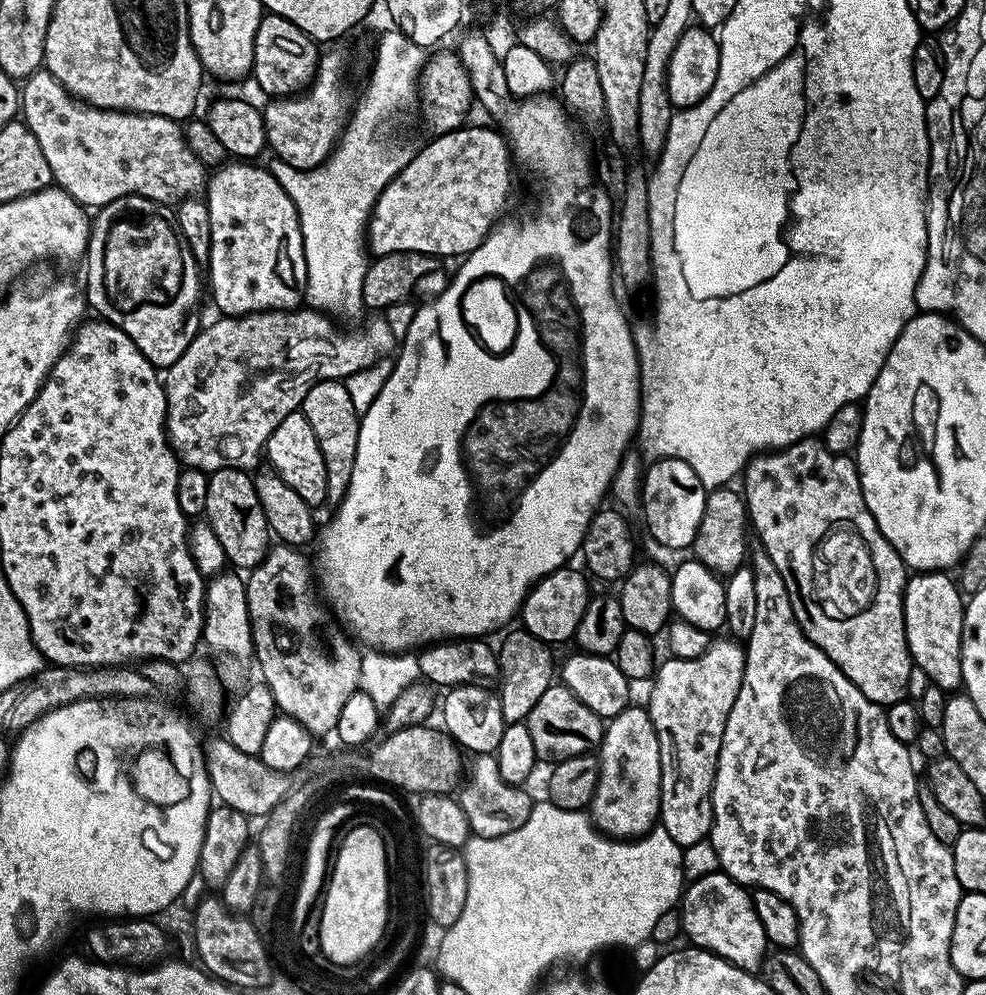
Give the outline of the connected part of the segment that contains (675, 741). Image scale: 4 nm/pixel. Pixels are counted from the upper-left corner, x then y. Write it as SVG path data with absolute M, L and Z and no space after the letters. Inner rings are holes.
M713 639L706 654L698 654L696 660L668 658L655 669L651 681L652 693L646 707L648 717L654 722L660 751L660 818L659 827L674 838L683 849L694 842L709 839L712 831L712 787L718 766L718 754L722 750L722 734L726 730L726 718L730 718L730 706L738 698L738 690L744 677L745 645L739 639Z

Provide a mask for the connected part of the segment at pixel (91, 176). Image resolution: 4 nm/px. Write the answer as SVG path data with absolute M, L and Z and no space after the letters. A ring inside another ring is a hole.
M41 70L23 81L22 120L34 138L38 138L38 146L42 146L42 154L52 171L55 187L73 196L85 209L105 208L111 200L123 196L144 196L148 200L171 205L205 191L206 166L190 150L183 127L170 118L93 108L91 104L71 96L62 82L54 78L54 74Z

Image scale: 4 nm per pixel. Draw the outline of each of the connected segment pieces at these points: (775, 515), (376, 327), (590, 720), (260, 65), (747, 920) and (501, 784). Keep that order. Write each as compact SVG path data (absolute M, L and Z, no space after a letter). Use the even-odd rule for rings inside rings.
M809 438L800 440L797 444L791 444L789 448L769 450L752 457L742 473L743 480L742 495L748 506L751 531L754 533L755 539L756 536L760 539L759 547L762 551L770 554L770 562L774 562L774 566L778 566L778 574L782 574L782 582L786 582L786 590L790 594L794 618L804 632L805 638L814 642L814 646L818 646L818 650L822 650L822 654L826 654L826 658L830 658L830 662L834 662L838 666L838 670L842 670L842 674L846 674L846 678L850 678L850 682L854 682L854 686L858 686L858 690L862 690L862 694L866 694L866 698L870 698L870 702L887 706L909 699L908 683L914 665L906 642L904 586L908 583L910 572L905 568L902 558L896 553L894 546L890 546L890 542L886 542L882 530L878 530L878 522L874 522L874 514L870 514L870 510L866 506L866 498L862 494L860 475L856 469L855 459L848 454L832 453L825 446L823 439Z
M307 306L290 308L282 312L251 312L245 316L221 315L220 320L214 321L209 328L208 325L201 327L190 342L190 346L186 346L186 354L182 354L182 358L178 358L178 362L169 366L162 376L168 407L164 419L164 429L168 432L168 444L175 450L176 459L184 468L197 468L209 474L217 472L219 468L259 469L262 464L262 453L265 451L270 434L274 434L274 430L278 426L278 422L282 422L282 418L286 418L291 412L299 409L300 403L306 398L306 390L310 390L310 386L323 380L345 381L350 374L369 368L371 364L384 358L388 351L391 353L397 347L398 337L390 330L387 319L380 314L373 316L376 316L373 320L365 319L363 321L365 324L361 332L340 332L339 326L341 327L341 325L333 317Z
M553 682L546 690L546 694L542 694L542 698L538 698L534 710L530 710L526 723L530 730L530 739L534 741L534 750L537 757L541 761L552 760L551 762L559 762L566 758L574 758L575 756L591 753L599 745L600 741L604 739L606 727L605 721L601 716L594 714L594 710L590 710L590 706L580 702L563 682Z
M265 14L260 19L258 34L254 38L251 79L256 79L256 84L265 92L265 97L295 96L303 92L316 76L316 66L322 55L321 49L316 48L319 48L317 41L298 30L294 22L286 22L286 18L281 16Z
M723 870L691 881L680 897L678 913L683 935L688 935L695 947L706 948L734 966L755 973L763 965L764 957L769 955L766 930L762 930L762 922L758 922L752 892Z
M473 755L471 760L459 789L460 794L458 792L458 801L469 820L471 831L482 838L498 838L502 834L510 834L510 830L518 830L518 826L530 818L534 797L527 792L527 787L506 782L506 778L498 774L495 755Z

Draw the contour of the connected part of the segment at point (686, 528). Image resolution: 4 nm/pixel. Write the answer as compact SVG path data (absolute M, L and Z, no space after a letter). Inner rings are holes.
M666 458L647 465L642 472L640 499L648 532L664 548L691 549L698 534L698 522L706 510L709 489L698 482L698 474L678 458Z

